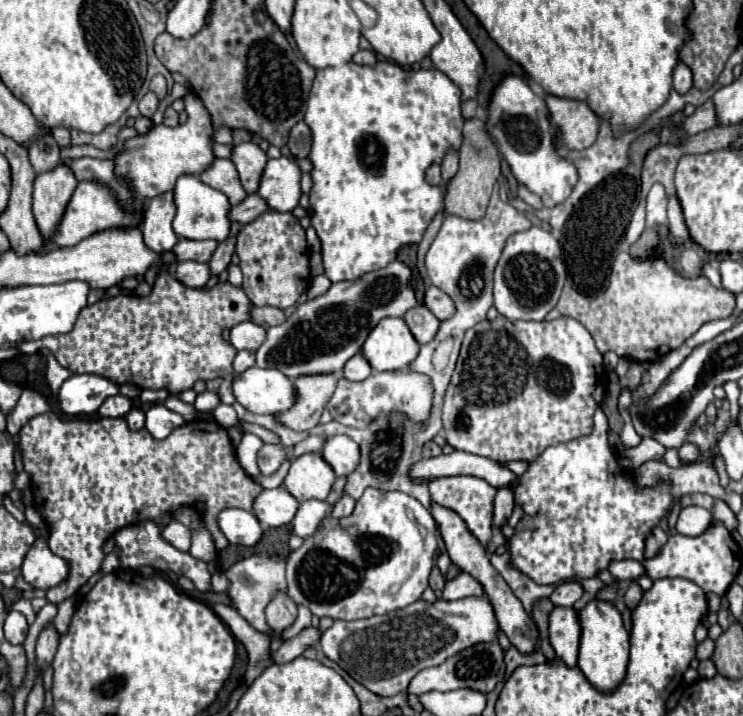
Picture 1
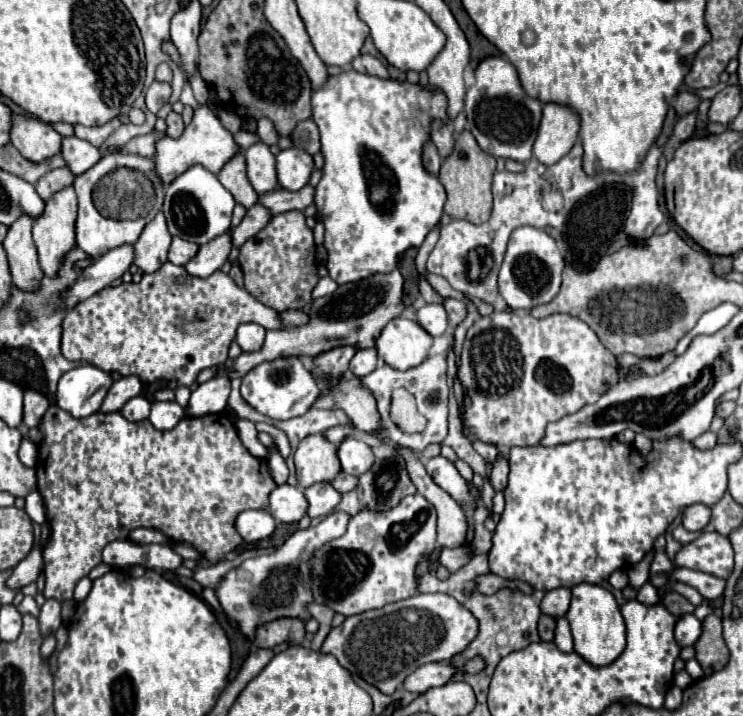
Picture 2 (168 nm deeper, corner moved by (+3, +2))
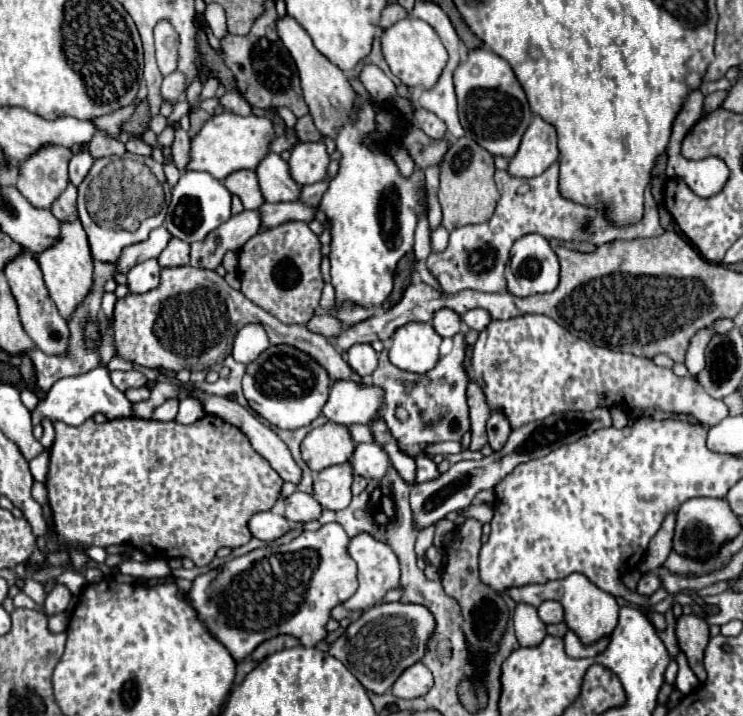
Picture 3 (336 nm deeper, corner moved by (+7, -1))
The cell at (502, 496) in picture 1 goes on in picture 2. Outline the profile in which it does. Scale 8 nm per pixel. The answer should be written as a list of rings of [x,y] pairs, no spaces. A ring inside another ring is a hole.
[[[500,454],[500,458],[494,462],[490,482],[492,482],[494,490],[504,490],[504,484],[508,482],[508,458],[506,458],[506,454]]]

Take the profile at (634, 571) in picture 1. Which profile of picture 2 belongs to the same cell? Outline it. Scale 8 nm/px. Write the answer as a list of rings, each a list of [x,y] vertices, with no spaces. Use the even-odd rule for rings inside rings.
[[[674,568],[672,578],[694,586],[706,600],[714,600],[714,598],[722,596],[724,588],[726,588],[724,578],[718,578],[718,576],[712,576],[712,574],[706,574],[706,572],[696,572],[696,570],[690,570],[690,568]]]

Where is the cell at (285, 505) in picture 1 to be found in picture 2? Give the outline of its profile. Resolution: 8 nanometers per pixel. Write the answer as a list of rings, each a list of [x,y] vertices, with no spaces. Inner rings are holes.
[[[278,486],[272,496],[270,496],[270,506],[268,512],[278,520],[278,522],[300,522],[300,518],[308,510],[308,500],[298,486]]]

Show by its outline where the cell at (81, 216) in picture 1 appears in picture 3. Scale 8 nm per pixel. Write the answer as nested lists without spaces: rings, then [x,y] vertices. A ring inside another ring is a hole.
[[[104,157],[98,159],[82,185],[78,187],[78,215],[88,235],[90,253],[96,261],[114,263],[120,251],[128,245],[148,239],[148,233],[163,225],[171,199],[171,187],[160,183],[144,163],[132,159],[114,159],[104,167]]]

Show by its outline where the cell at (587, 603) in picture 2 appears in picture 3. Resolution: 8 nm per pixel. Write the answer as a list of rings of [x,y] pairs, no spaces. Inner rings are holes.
[[[572,573],[566,579],[548,581],[548,583],[542,583],[542,585],[510,587],[510,589],[504,591],[504,595],[508,595],[510,599],[514,599],[516,603],[528,603],[528,605],[534,605],[534,607],[536,607],[536,603],[546,601],[546,599],[560,601],[562,607],[564,607],[564,621],[566,621],[566,625],[578,635],[578,639],[584,645],[594,645],[602,637],[612,635],[612,631],[618,625],[618,609],[620,607],[618,607],[616,599],[610,593],[598,589],[592,581],[588,581],[580,573]]]

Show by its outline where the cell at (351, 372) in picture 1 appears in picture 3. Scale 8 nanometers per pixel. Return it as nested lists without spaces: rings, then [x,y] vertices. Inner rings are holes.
[[[362,343],[362,345],[352,345],[348,351],[348,365],[360,375],[360,377],[368,377],[374,373],[376,365],[378,365],[378,357],[376,351],[372,349],[372,345]]]

